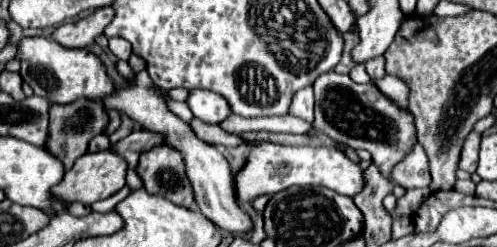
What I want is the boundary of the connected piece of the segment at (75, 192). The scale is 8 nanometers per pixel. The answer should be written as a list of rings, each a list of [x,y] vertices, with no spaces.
[[[108,150],[106,152],[96,152],[96,154],[88,152],[64,174],[62,182],[52,188],[52,196],[56,196],[56,200],[64,202],[66,206],[70,206],[74,202],[82,202],[82,204],[90,206],[90,204],[94,204],[98,200],[104,200],[104,198],[112,196],[120,188],[124,188],[126,168],[128,166],[126,166],[124,158],[120,158],[120,156],[116,156],[116,154],[108,152]]]

